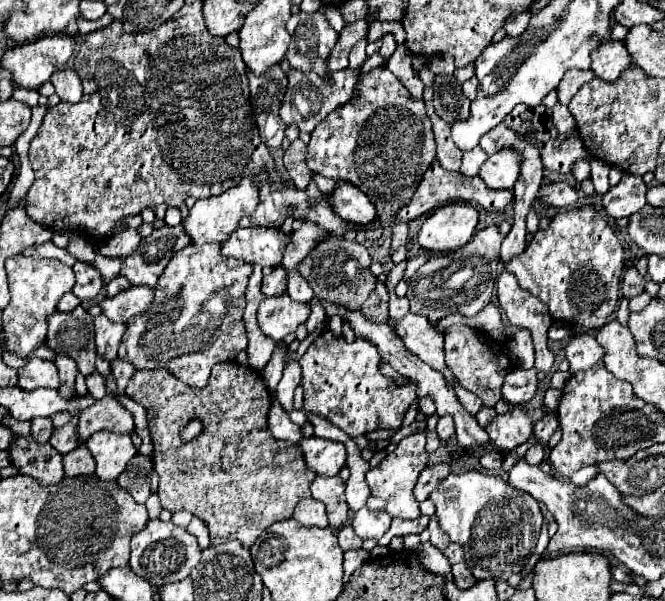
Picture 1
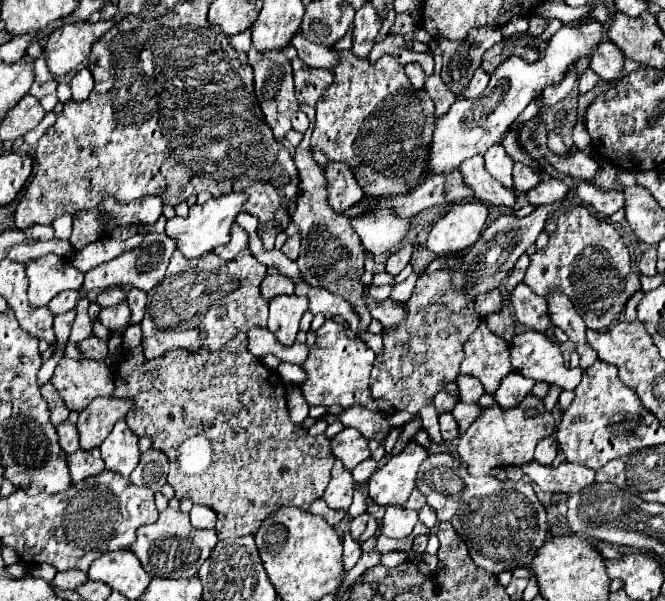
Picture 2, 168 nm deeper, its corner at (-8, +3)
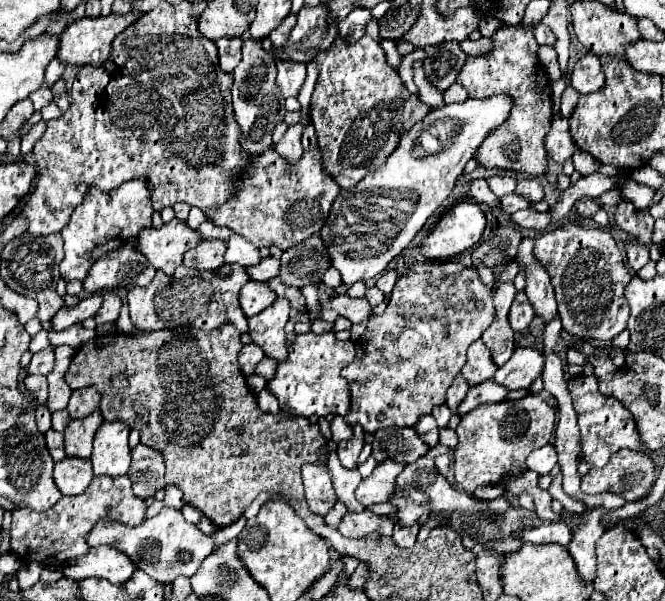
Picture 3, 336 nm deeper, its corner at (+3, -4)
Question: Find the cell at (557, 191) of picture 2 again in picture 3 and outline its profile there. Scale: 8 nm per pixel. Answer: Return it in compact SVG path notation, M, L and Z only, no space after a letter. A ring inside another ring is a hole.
M506 194L502 200L500 200L500 208L502 208L502 212L506 212L506 214L514 214L514 212L518 212L518 210L522 210L522 208L528 208L530 206L530 202L526 200L526 198L522 198L520 194Z

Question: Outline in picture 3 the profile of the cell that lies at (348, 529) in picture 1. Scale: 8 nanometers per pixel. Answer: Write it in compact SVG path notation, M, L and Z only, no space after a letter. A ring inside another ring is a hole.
M368 510L356 514L356 512L346 512L344 518L340 520L338 530L346 536L346 538L362 538L366 534L372 532L380 532L382 536L392 536L394 530L394 522L388 520L386 516L376 516Z

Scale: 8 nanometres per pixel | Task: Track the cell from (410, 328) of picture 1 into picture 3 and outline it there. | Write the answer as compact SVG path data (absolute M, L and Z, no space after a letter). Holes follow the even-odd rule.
M318 290L318 300L324 308L334 308L340 316L348 318L352 324L368 320L372 314L372 306L368 304L366 298L350 298L348 294L332 298L332 296Z

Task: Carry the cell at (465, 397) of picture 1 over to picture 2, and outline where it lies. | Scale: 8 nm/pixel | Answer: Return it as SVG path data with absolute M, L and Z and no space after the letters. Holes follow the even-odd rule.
M461 375L457 383L459 383L459 393L461 393L463 403L479 403L479 399L485 395L483 385L475 377Z

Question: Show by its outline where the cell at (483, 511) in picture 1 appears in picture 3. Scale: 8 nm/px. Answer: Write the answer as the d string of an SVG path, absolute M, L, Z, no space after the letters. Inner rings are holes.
M426 456L404 466L404 470L396 478L396 496L392 496L390 502L396 508L396 516L388 516L394 520L394 524L414 524L416 520L430 518L430 514L448 516L452 528L462 534L464 546L474 554L480 554L482 550L508 554L518 550L522 544L522 540L512 538L512 532L522 528L520 508L510 506L504 496L492 502L482 502L482 500L474 500L466 492L456 492L450 486L450 482L438 472L434 460Z

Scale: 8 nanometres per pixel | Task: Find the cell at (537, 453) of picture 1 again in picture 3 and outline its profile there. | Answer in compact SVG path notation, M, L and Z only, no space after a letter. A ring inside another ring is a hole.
M546 444L542 448L532 450L532 454L526 460L528 470L536 472L536 474L550 474L550 470L556 466L556 450L552 444Z

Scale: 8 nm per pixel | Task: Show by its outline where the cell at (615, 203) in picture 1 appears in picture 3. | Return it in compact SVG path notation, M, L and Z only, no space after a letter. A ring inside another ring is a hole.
M584 198L584 200L576 202L574 206L576 206L576 212L578 212L580 216L584 216L584 218L590 218L594 212L600 210L598 202L596 202L596 200L590 200L590 198Z

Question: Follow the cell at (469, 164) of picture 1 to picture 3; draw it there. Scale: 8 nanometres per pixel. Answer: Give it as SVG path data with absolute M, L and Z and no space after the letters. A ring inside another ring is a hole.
M494 176L494 178L488 178L488 186L490 186L490 190L498 196L498 198L502 198L504 194L510 194L510 192L514 192L516 190L516 178L508 178L508 176Z

